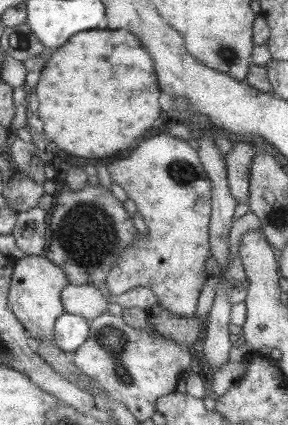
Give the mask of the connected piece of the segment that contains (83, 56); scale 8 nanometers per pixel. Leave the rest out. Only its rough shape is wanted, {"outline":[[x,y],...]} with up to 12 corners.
{"outline":[[128,30],[77,33],[41,70],[40,117],[70,155],[134,149],[158,119]]}

